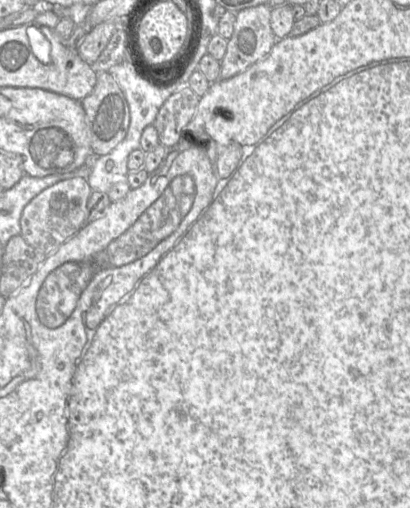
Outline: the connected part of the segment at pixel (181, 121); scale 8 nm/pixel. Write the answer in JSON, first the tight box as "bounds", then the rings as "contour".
{"bounds":[153,86,200,147],"contour":[[[189,86],[173,93],[161,106],[153,123],[159,136],[160,144],[165,147],[175,147],[179,139],[185,138],[187,125],[196,113],[200,98]]]}

